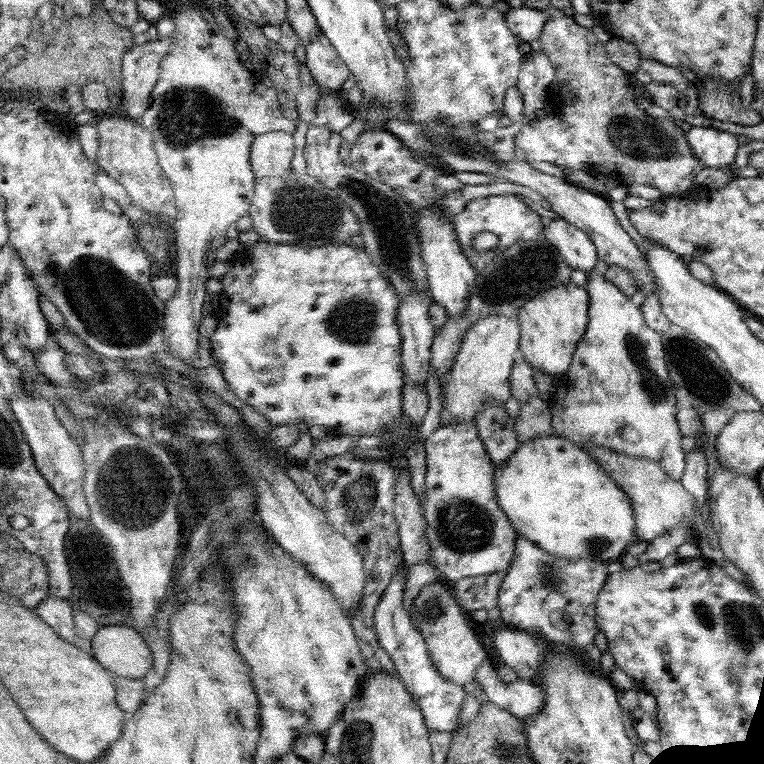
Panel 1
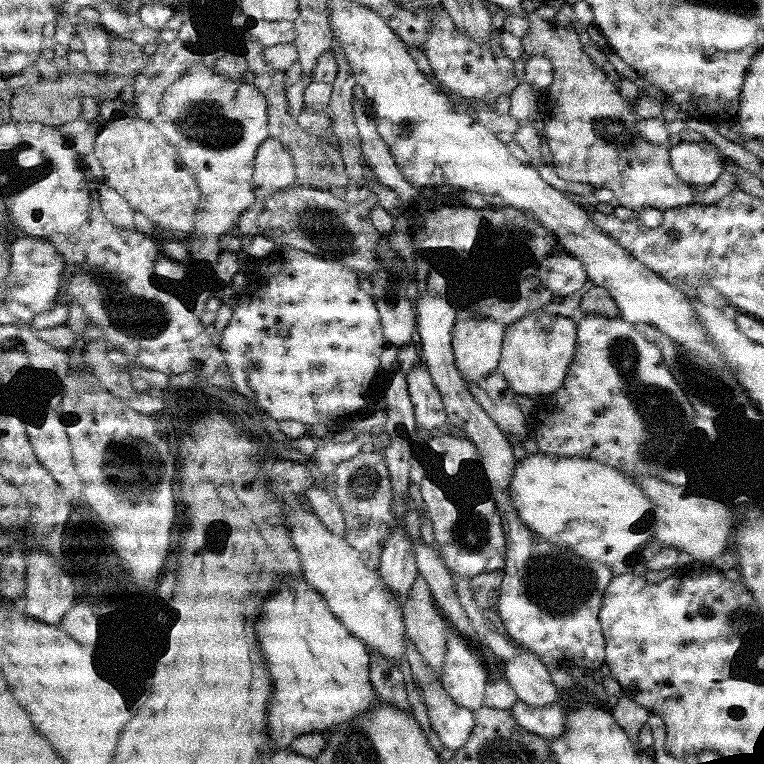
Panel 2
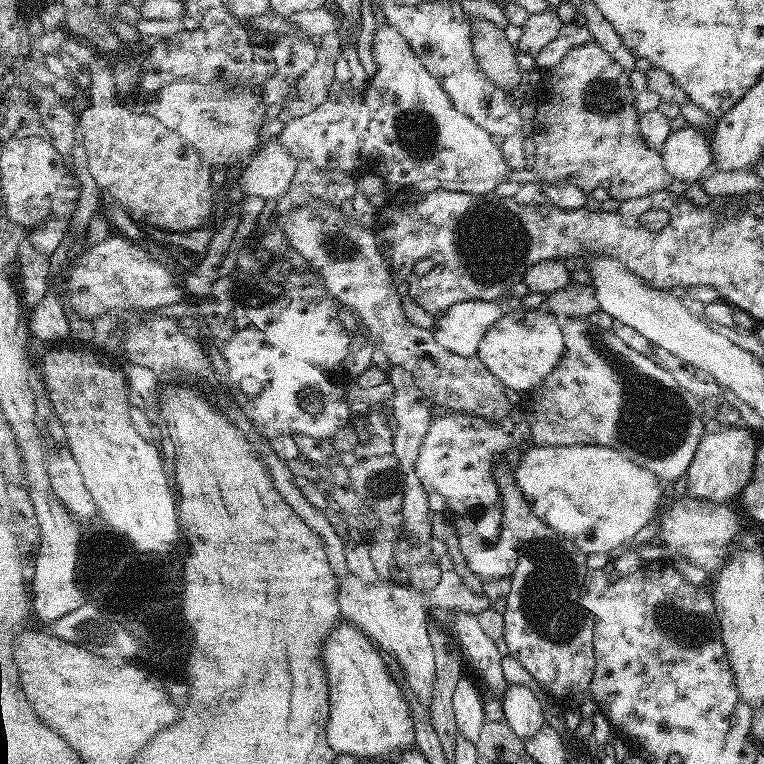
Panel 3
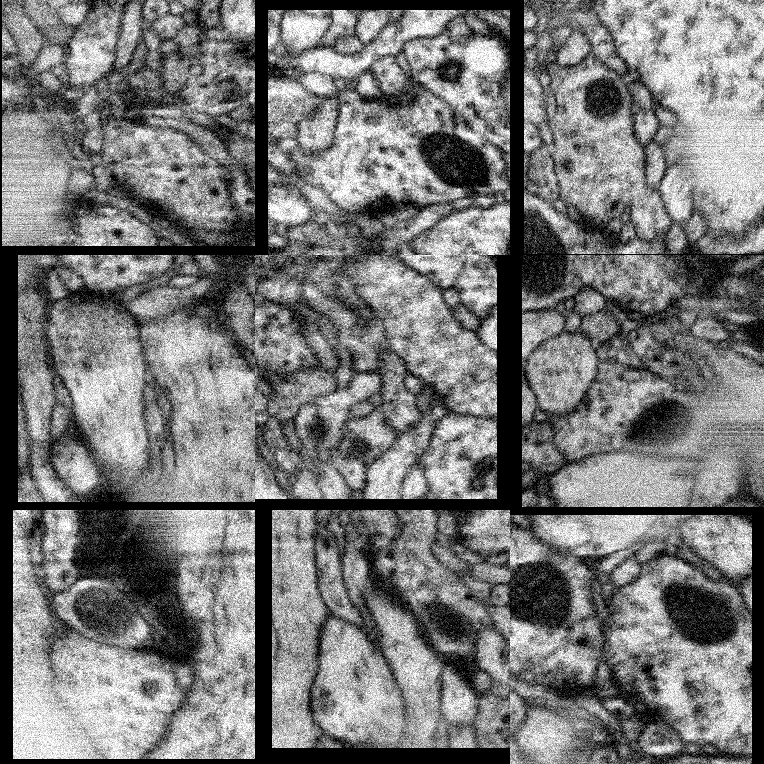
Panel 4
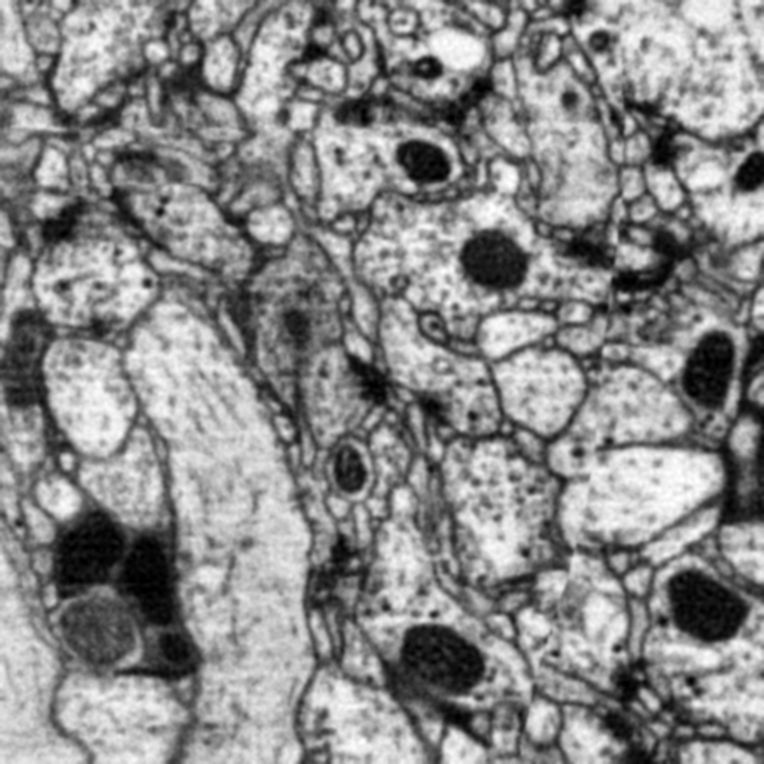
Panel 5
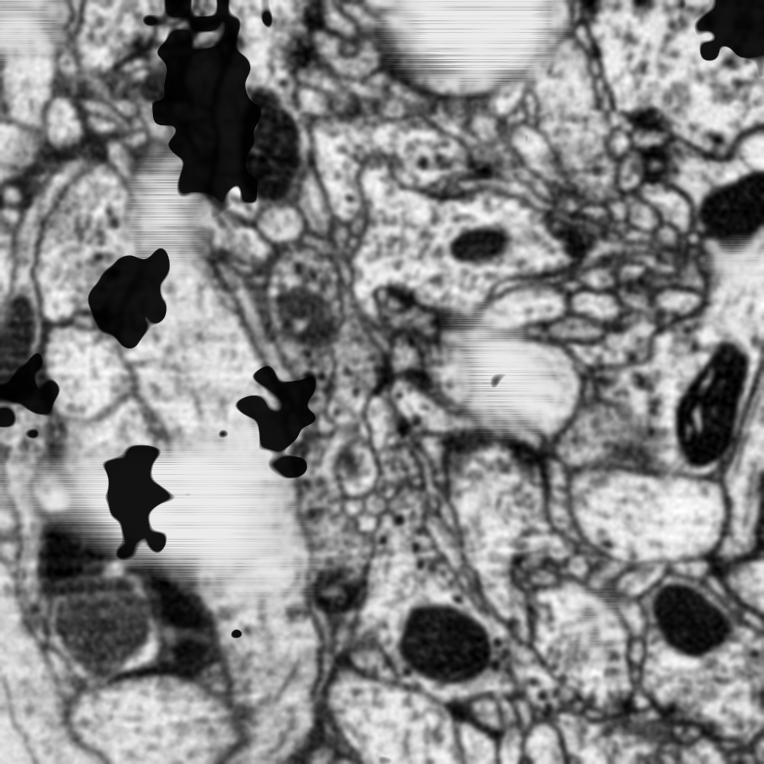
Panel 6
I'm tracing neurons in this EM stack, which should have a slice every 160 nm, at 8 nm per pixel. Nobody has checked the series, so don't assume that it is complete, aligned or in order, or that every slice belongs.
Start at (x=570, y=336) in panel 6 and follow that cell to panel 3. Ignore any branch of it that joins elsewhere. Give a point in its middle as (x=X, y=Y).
(x=577, y=301)

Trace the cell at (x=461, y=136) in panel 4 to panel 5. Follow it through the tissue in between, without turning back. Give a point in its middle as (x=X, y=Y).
(x=360, y=156)

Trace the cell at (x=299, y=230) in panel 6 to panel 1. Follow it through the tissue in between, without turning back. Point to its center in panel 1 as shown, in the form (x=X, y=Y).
(x=272, y=154)

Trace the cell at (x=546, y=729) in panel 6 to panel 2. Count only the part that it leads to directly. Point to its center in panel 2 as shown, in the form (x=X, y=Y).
(x=528, y=674)

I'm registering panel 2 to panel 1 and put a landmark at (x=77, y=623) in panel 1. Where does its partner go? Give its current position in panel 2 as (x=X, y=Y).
(x=78, y=626)

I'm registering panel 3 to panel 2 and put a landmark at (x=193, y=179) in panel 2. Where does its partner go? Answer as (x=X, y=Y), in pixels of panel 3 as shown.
(x=187, y=169)

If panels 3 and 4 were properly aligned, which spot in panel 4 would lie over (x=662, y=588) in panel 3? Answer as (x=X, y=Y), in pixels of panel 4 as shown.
(x=678, y=579)

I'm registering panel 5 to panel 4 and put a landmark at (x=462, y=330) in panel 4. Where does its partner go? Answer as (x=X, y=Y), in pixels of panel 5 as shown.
(x=443, y=348)

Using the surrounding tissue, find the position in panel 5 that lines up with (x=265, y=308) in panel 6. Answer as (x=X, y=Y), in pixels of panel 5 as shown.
(x=252, y=315)

